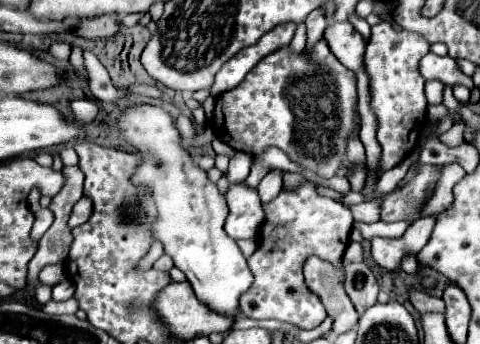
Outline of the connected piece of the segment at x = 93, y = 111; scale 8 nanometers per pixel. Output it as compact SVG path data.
M71 101L71 115L75 123L87 125L97 115L97 105L93 101Z

